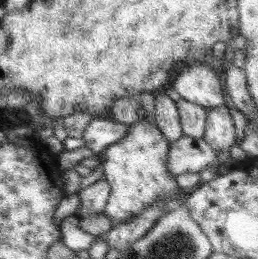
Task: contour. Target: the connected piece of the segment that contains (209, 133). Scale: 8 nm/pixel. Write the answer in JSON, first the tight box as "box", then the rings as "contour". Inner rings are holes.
{"box":[203,106,236,152],"contour":[[[218,106],[207,110],[203,139],[217,152],[228,152],[236,144],[236,128],[227,107]]]}

